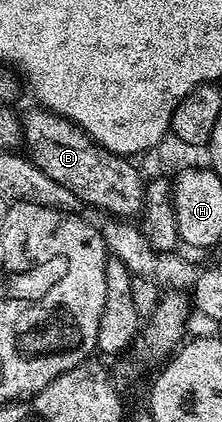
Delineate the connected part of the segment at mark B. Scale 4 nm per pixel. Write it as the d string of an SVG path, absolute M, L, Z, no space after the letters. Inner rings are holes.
M33 107L29 114L23 117L24 144L29 147L28 156L37 165L39 171L44 175L50 176L55 182L62 184L73 192L81 201L82 206L93 209L102 209L105 213L117 219L133 219L142 212L145 199L145 185L141 177L137 174L137 169L132 164L132 160L118 157L111 153L106 153L93 138L88 137L85 132L74 121L68 121L58 113L51 113L47 109Z

